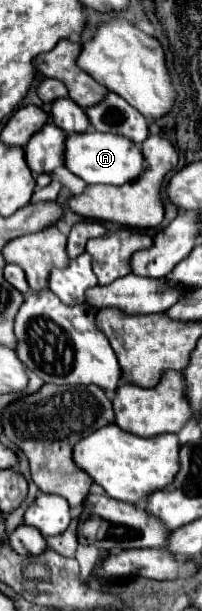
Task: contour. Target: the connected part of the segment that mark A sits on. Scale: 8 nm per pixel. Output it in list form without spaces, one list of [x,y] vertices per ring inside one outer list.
[[[92,129],[84,133],[70,133],[66,137],[64,165],[82,181],[104,185],[124,185],[144,173],[142,153],[132,141],[126,141],[126,137],[114,137],[112,133],[98,133]]]

